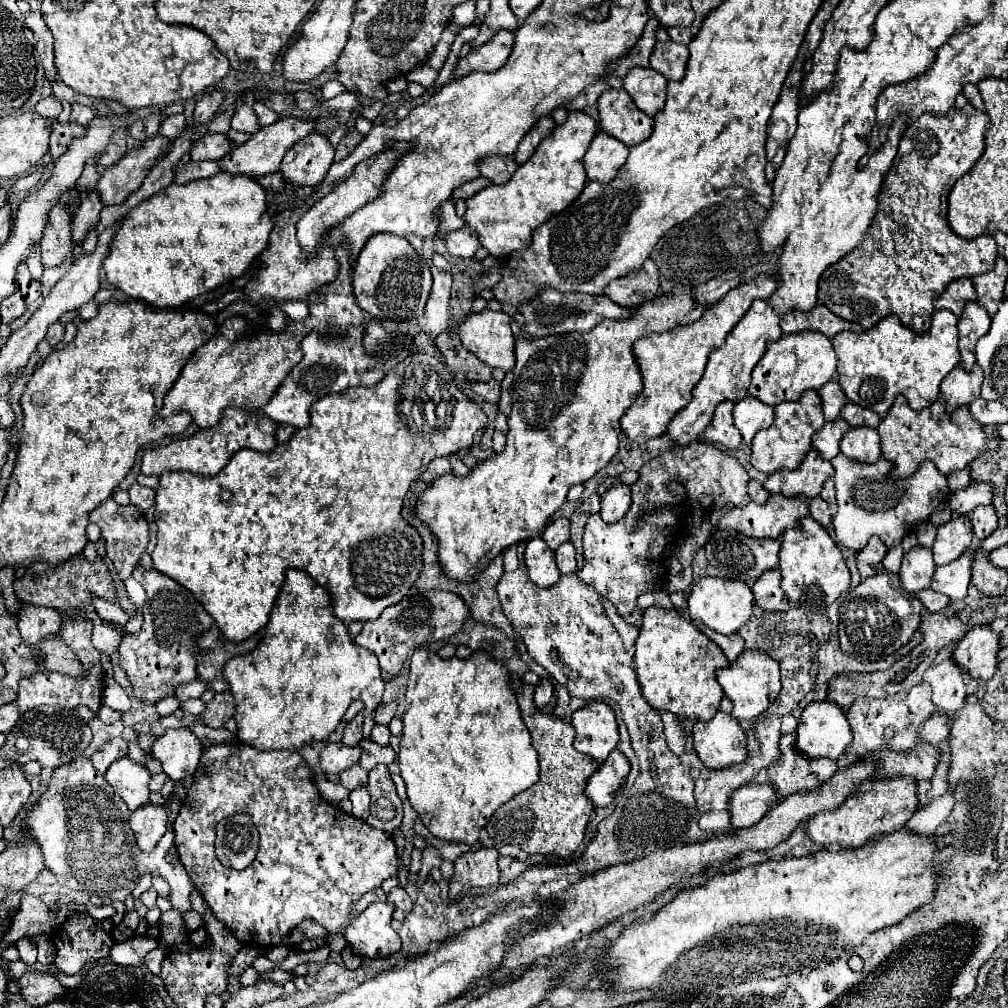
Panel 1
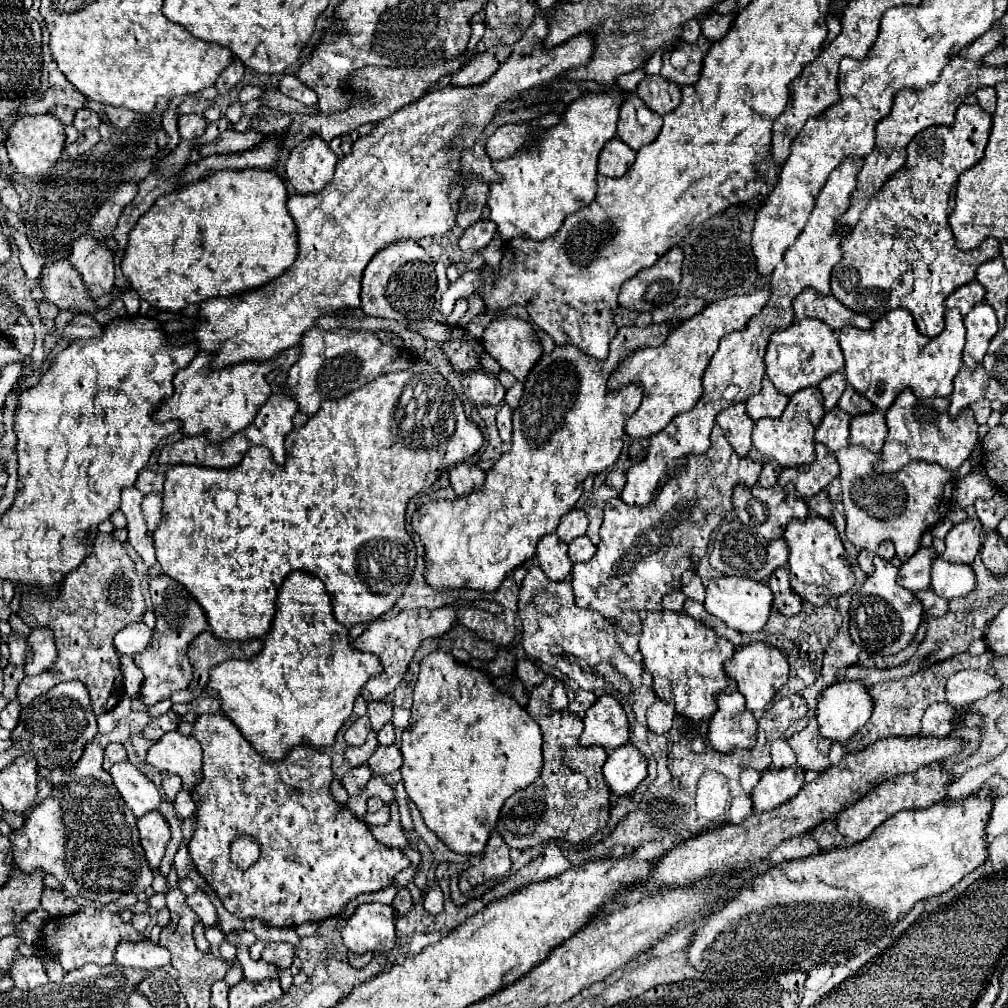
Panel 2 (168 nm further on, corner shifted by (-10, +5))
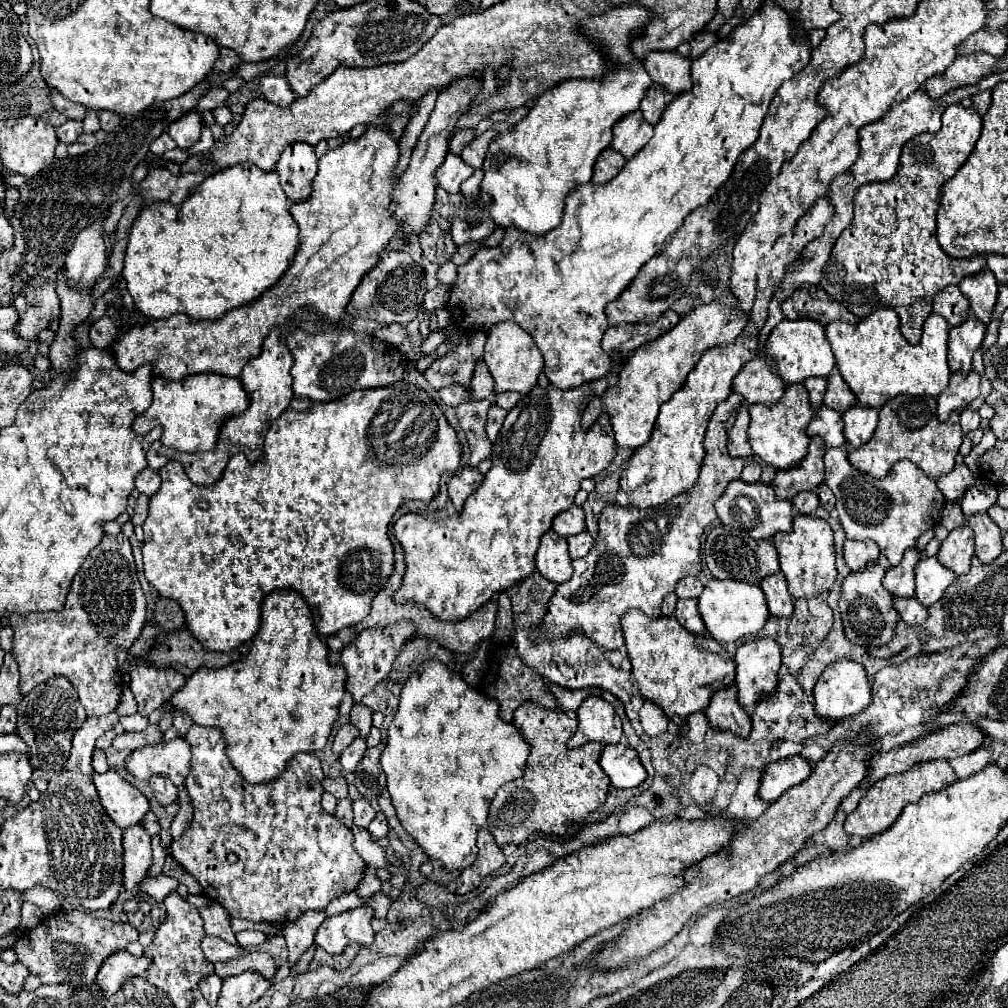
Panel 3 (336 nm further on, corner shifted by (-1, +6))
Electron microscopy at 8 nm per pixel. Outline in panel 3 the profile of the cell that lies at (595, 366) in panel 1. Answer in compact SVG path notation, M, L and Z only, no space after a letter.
M613 367L607 377L583 383L571 391L559 391L553 385L533 387L507 413L501 433L493 445L493 467L485 475L483 485L467 499L459 515L441 521L425 519L417 513L407 513L397 519L393 529L397 541L403 547L407 571L403 575L403 585L393 595L395 603L421 603L433 613L435 619L455 623L467 619L495 593L511 589L515 583L523 581L535 571L535 553L539 549L541 537L551 529L553 519L575 503L575 495L581 489L579 483L587 477L595 477L615 457L615 439L607 413L601 413L589 431L581 429L581 415L589 403L587 399L601 395L609 385L617 383L617 371L619 369Z

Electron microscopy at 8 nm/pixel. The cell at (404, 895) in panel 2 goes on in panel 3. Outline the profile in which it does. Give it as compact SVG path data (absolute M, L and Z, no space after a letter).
M379 891L379 893L371 895L371 897L369 897L365 903L367 903L369 907L373 907L373 911L375 911L375 917L379 919L379 917L385 917L385 915L387 915L387 911L389 911L389 905L391 905L391 899Z

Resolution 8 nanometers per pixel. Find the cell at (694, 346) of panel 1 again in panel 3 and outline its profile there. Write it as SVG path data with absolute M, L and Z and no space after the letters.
M717 303L697 307L687 317L683 317L671 331L667 331L651 343L645 343L627 357L627 361L621 365L623 369L619 371L617 385L609 387L601 397L591 399L591 403L585 407L581 425L589 429L597 421L599 411L605 411L609 413L615 443L619 447L633 451L643 447L643 443L647 443L651 437L651 429L659 415L659 407L665 401L669 401L675 391L683 387L689 371L699 363L701 355L707 349L733 343L745 325L747 315L743 315L739 307L723 307Z

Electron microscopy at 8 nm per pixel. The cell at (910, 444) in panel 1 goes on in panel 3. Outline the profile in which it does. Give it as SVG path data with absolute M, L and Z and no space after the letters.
M899 395L889 399L879 411L879 425L875 429L875 435L869 439L869 443L849 451L847 455L849 463L855 469L865 471L873 477L885 477L897 461L909 459L933 479L947 475L955 465L955 457L959 453L963 433L959 427L957 411L951 413L947 423L939 423L935 411L937 411L937 401L933 397Z

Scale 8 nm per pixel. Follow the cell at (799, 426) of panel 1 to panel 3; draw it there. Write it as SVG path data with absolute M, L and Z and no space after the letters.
M803 383L787 385L787 391L783 393L783 397L771 407L761 405L761 403L751 405L749 415L751 415L751 423L747 429L749 445L751 445L753 453L757 457L761 457L767 465L771 465L775 469L789 469L789 467L797 465L803 459L803 455L807 455L809 437L805 433L805 429L807 429L809 421L813 419L813 409L809 407L809 395L807 395L807 389L803 387Z

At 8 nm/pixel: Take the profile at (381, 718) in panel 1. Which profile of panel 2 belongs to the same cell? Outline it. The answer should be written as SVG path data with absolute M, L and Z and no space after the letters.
M370 702L368 704L368 716L370 716L370 724L374 730L380 730L386 722L390 722L392 718L392 712L394 712L394 706L390 702Z

